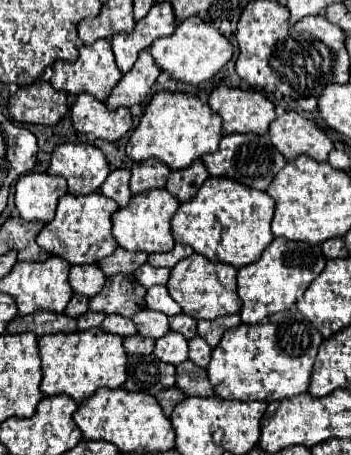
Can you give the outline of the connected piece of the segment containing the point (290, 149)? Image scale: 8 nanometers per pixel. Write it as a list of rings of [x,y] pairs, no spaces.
[[[296,112],[278,116],[270,124],[268,134],[272,144],[284,154],[286,160],[294,160],[306,154],[318,162],[326,162],[330,150],[334,148],[332,140],[312,120]]]

